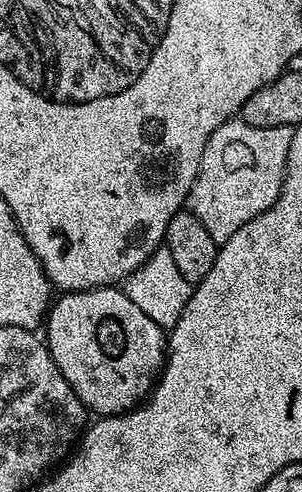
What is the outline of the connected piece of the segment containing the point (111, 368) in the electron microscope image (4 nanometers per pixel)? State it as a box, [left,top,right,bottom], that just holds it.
[43,287,167,417]

